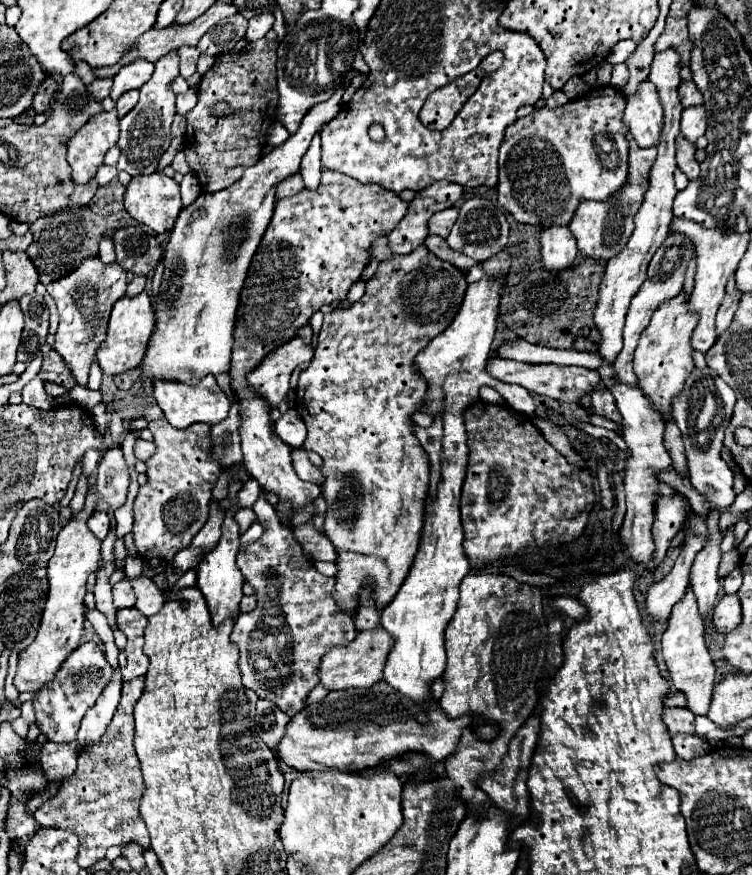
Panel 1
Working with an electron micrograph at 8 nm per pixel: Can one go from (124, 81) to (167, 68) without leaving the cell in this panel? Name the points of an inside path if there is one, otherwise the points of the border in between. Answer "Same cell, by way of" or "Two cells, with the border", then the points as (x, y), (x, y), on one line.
Two cells, with the border (140, 89), (151, 79), (151, 76), (153, 75), (155, 69), (155, 65)

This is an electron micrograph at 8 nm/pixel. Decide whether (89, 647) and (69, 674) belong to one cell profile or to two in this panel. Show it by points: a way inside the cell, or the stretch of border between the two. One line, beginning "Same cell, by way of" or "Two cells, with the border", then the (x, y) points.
Same cell, by way of (76, 664)

